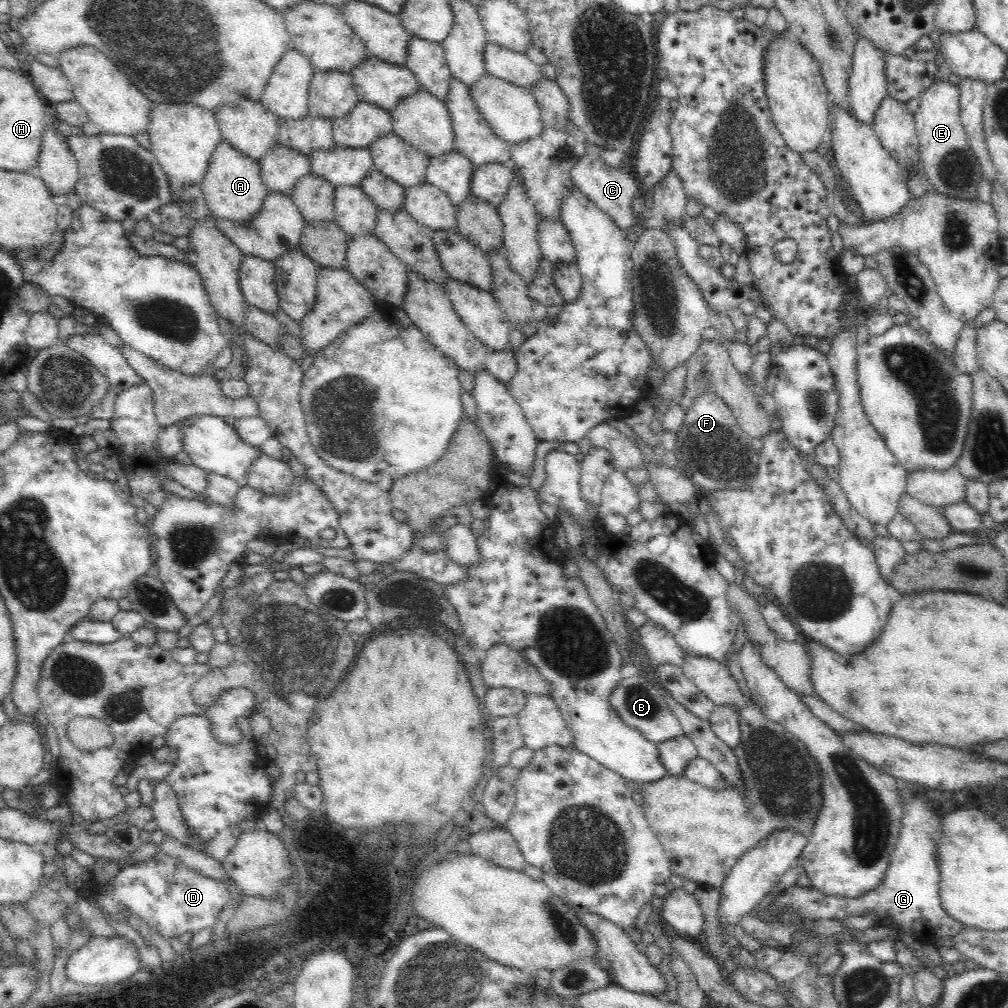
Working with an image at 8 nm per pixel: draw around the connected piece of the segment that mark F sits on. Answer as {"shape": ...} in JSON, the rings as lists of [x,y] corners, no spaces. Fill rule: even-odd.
{"shape":[[[710,393],[696,396],[693,404],[685,409],[684,424],[677,432],[677,441],[673,452],[678,459],[678,470],[685,474],[702,492],[720,489],[747,489],[748,478],[756,474],[759,467],[759,451],[749,444],[751,437],[740,430],[734,413],[720,399]]]}

